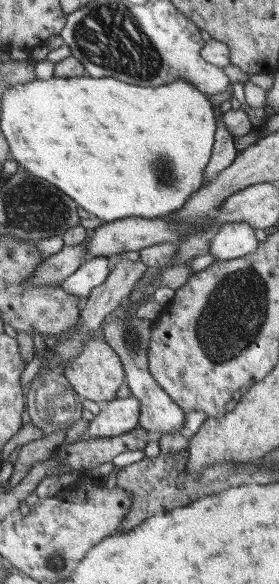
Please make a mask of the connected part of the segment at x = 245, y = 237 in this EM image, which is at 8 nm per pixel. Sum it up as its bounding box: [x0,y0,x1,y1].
[208,222,259,261]

